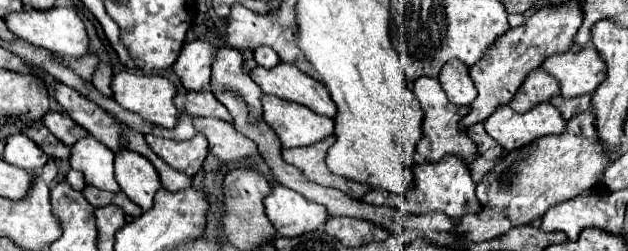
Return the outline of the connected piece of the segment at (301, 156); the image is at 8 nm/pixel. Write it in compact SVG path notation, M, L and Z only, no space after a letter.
M334 135L308 145L308 147L296 147L296 149L284 149L282 157L286 159L286 163L294 165L300 169L302 175L306 175L306 179L324 185L324 187L334 187L344 191L346 195L350 195L352 199L360 199L364 193L368 193L372 187L366 183L358 183L340 175L334 175L328 171L326 167L326 151L330 149L330 145L336 141Z

